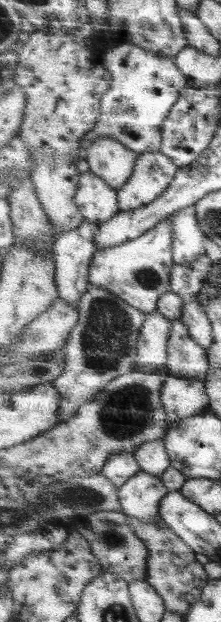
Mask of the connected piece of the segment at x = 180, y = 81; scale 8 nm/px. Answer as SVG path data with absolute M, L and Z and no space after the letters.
M134 43L107 47L105 53L106 67L114 79L102 100L103 111L97 127L81 141L81 153L88 155L89 149L101 137L113 137L139 154L161 151L166 119L190 84L187 75L177 66L175 58L160 57Z

